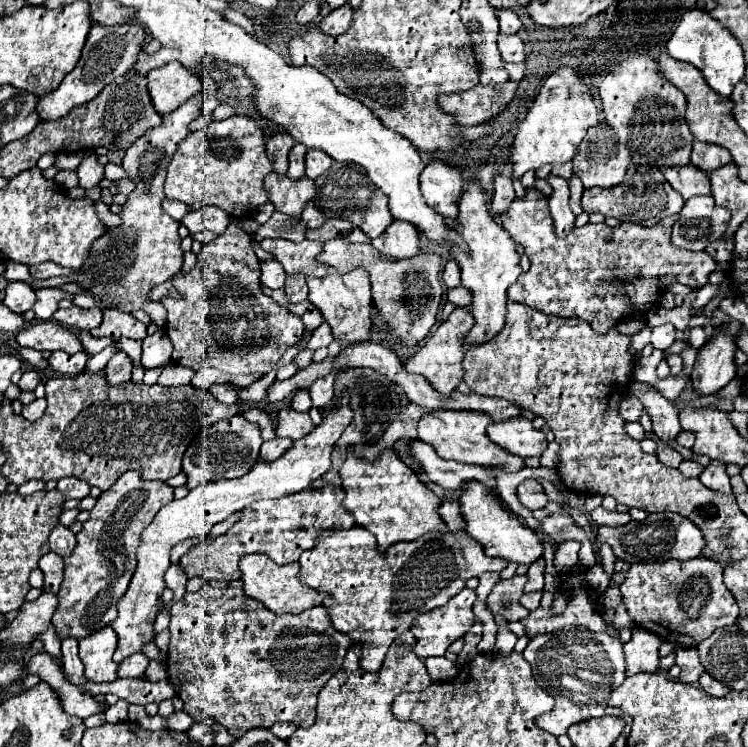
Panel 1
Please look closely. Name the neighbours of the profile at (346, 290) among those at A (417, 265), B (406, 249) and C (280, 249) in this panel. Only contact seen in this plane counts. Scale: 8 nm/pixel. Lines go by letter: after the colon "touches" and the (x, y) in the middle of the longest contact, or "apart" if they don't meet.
A: touches (368, 278)
B: apart
C: touches (317, 276)

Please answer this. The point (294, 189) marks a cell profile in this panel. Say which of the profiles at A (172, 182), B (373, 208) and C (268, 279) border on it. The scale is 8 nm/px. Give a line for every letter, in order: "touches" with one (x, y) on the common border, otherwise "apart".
A: touches (264, 187)
B: touches (315, 190)
C: apart

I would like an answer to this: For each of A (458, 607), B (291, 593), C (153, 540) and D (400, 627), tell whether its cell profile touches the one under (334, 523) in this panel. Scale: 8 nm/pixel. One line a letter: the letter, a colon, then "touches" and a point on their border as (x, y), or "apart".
A: apart
B: touches (264, 554)
C: touches (276, 498)
D: touches (321, 534)

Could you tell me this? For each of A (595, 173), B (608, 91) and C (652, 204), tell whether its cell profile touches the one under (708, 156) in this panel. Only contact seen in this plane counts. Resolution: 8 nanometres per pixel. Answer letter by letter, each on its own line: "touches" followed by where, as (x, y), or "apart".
A: apart
B: touches (691, 151)
C: apart

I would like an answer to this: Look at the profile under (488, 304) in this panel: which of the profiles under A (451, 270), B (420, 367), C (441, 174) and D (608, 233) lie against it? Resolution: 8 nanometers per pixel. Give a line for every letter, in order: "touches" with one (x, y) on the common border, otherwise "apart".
A: touches (458, 268)
B: touches (470, 329)
C: touches (457, 207)
D: touches (512, 284)

